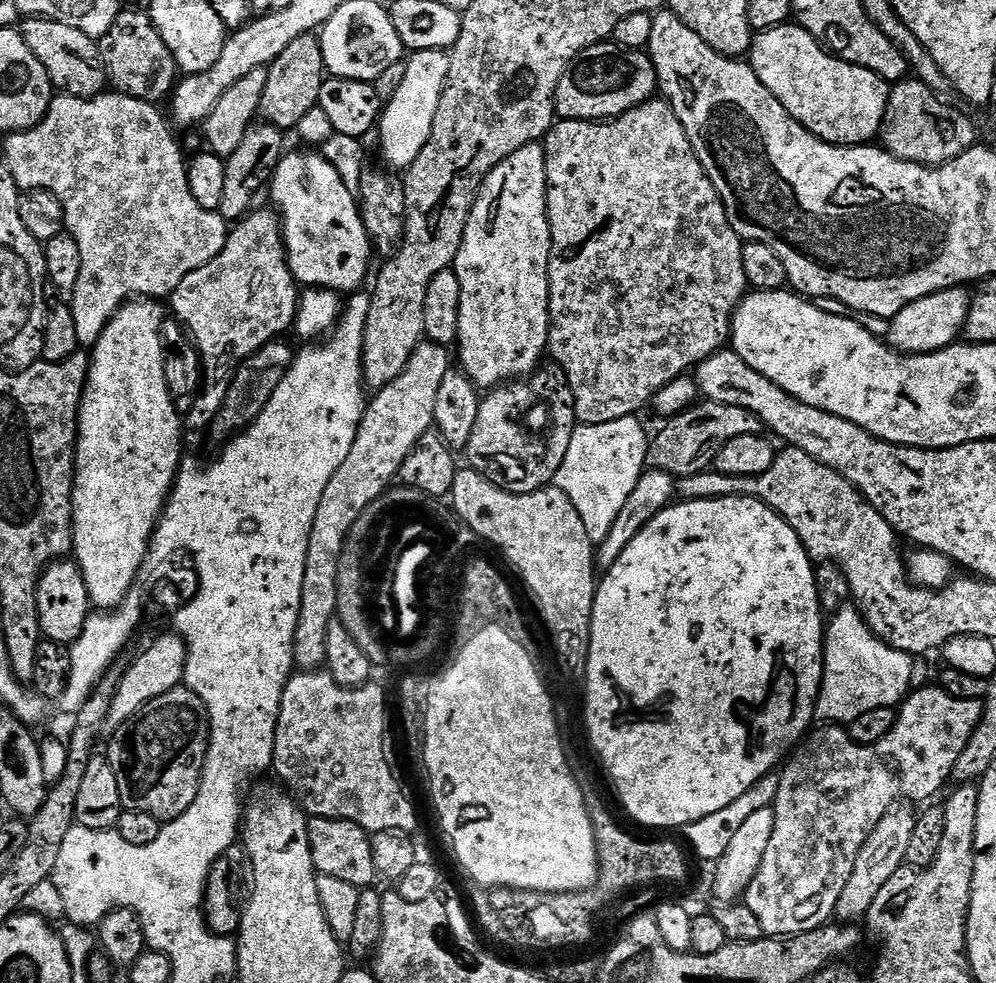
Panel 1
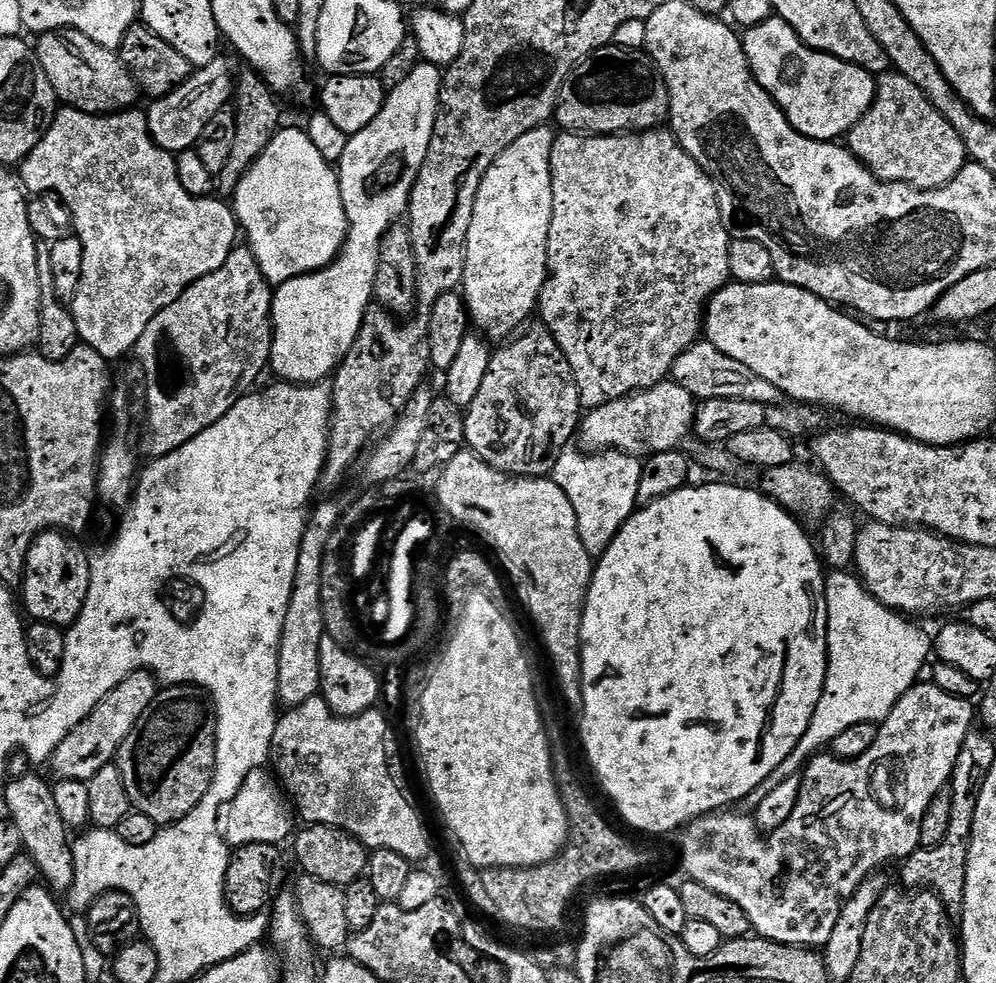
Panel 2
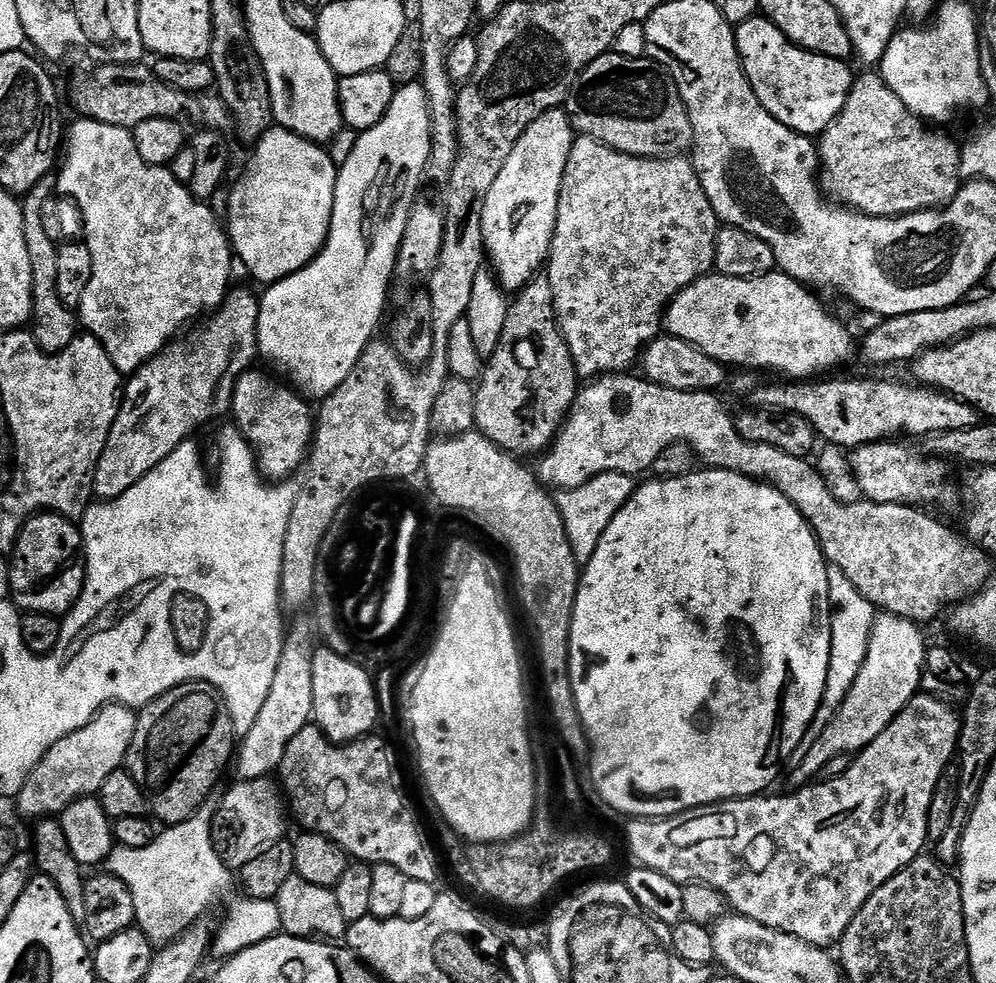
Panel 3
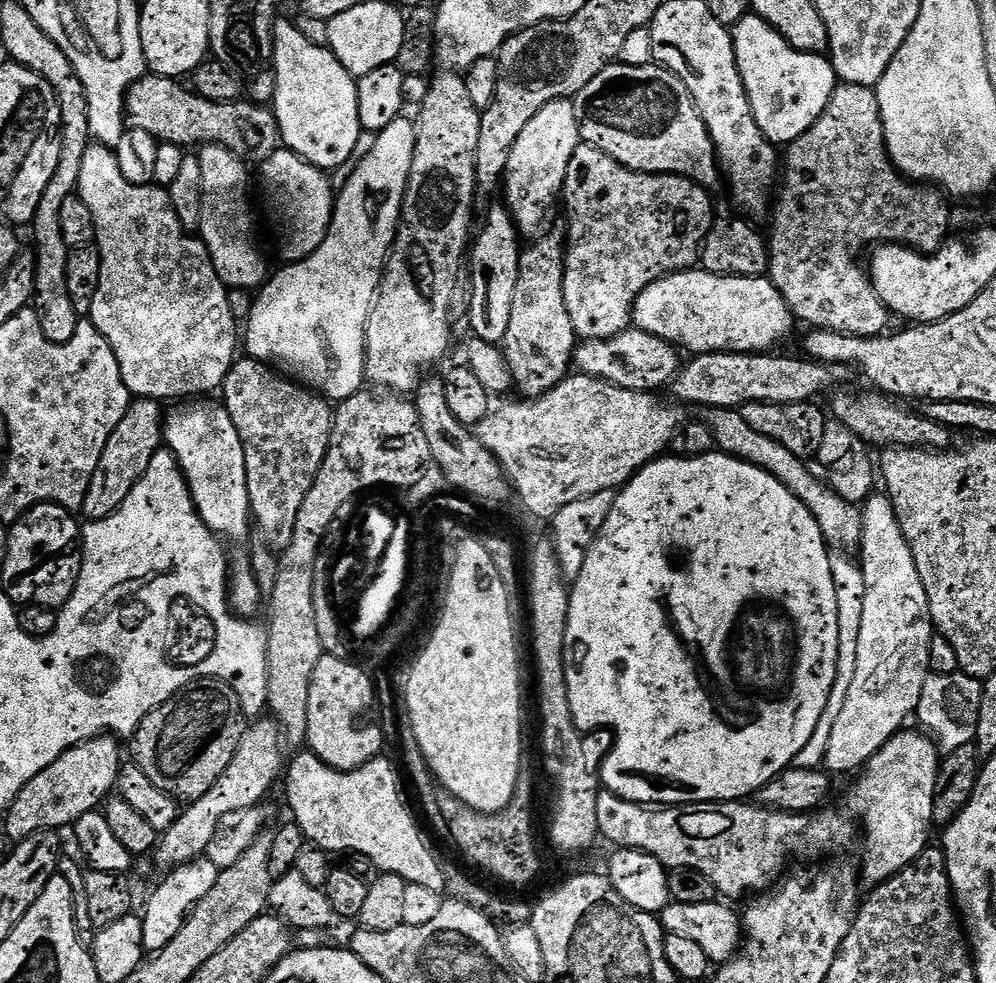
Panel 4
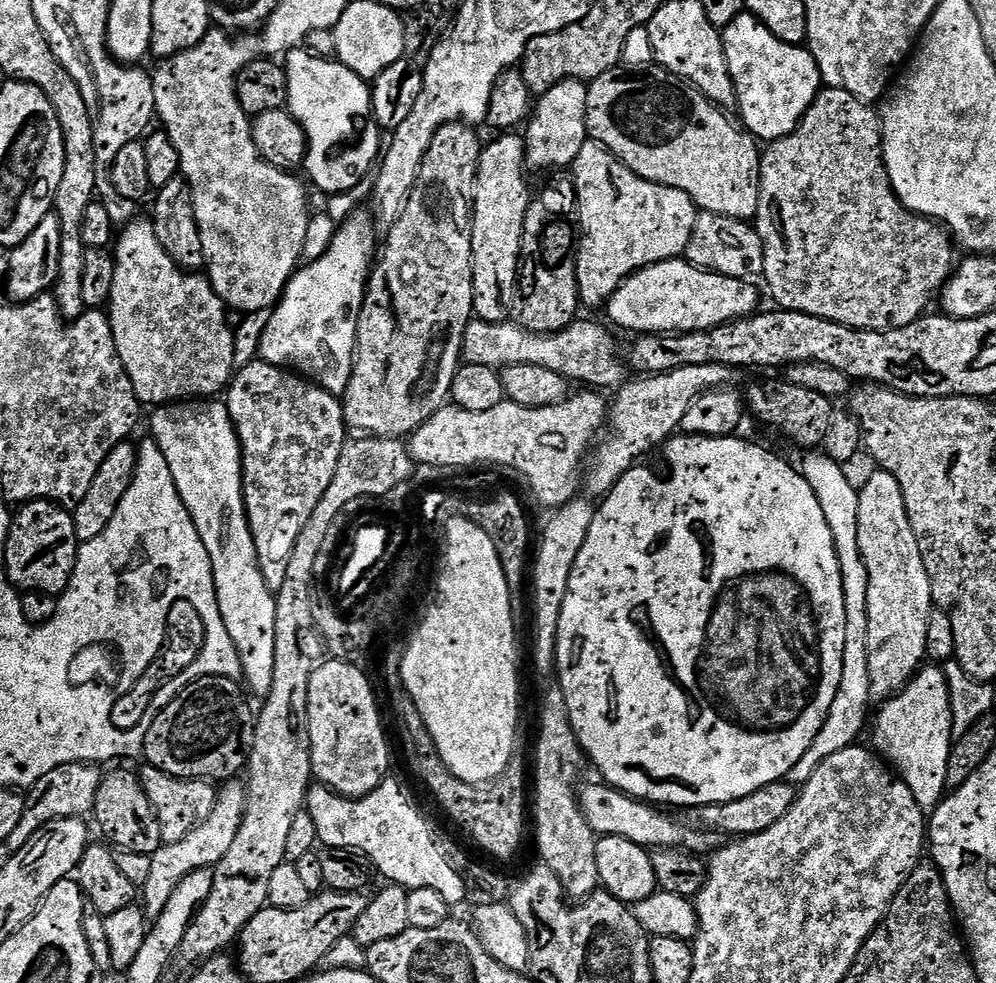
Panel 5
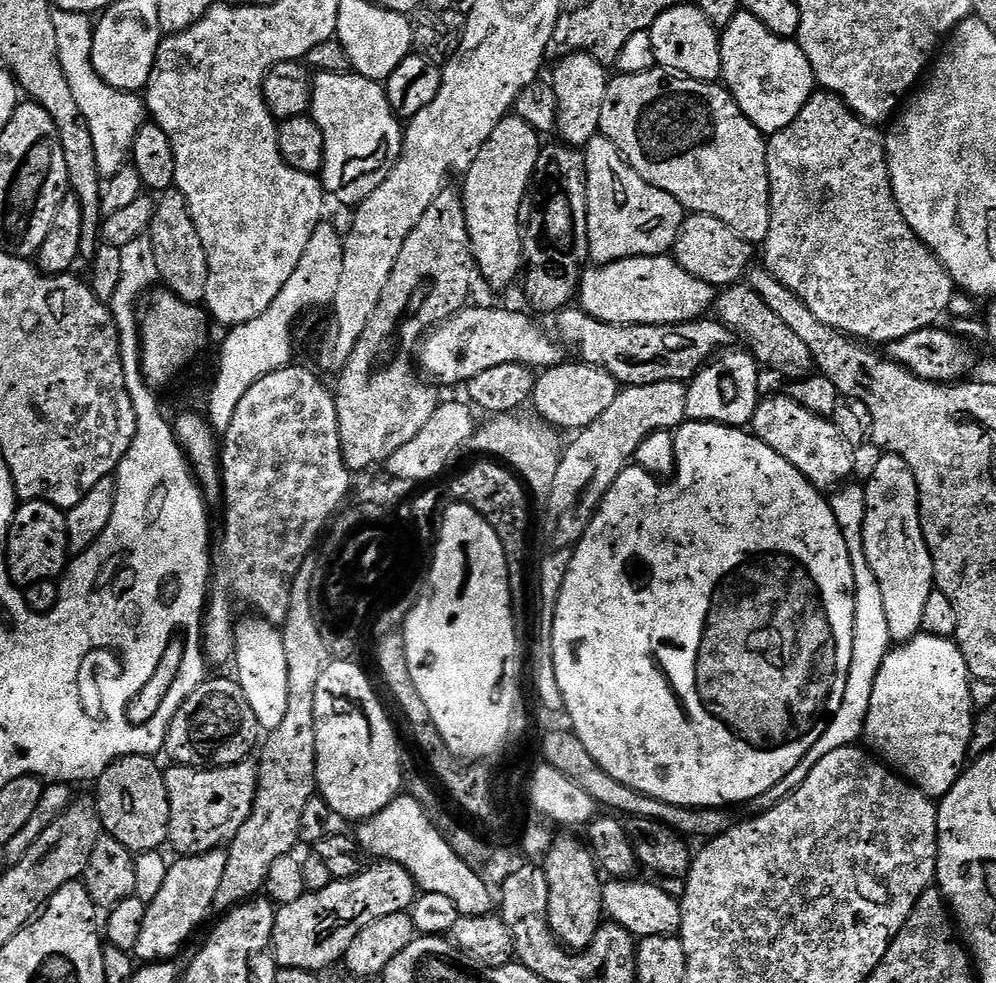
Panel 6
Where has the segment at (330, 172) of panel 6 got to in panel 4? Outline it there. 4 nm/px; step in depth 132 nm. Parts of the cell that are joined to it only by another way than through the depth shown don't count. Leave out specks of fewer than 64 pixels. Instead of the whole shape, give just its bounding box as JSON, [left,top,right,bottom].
[272,19,362,170]

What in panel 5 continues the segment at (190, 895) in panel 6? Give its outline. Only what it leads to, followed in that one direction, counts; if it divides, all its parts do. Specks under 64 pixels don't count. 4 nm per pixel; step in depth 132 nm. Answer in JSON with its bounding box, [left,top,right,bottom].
[142,778,245,918]

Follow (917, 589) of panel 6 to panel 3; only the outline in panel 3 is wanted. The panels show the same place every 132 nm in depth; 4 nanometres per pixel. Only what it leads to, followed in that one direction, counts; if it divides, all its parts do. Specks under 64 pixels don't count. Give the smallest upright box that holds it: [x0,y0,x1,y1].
[788,615,926,789]

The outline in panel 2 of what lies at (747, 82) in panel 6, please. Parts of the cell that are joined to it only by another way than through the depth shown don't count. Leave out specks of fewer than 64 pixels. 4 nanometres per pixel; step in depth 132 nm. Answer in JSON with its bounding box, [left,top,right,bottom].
[742,20,876,141]

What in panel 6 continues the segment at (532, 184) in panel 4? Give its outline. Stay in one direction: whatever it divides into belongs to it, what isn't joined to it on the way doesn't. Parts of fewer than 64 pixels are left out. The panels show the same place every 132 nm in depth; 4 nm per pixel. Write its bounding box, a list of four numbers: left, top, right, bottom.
[550,52,610,149]

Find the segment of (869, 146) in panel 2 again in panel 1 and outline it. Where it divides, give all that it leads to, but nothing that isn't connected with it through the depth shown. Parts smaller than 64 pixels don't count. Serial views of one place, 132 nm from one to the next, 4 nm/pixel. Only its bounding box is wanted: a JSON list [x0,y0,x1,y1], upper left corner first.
[878,78,977,166]

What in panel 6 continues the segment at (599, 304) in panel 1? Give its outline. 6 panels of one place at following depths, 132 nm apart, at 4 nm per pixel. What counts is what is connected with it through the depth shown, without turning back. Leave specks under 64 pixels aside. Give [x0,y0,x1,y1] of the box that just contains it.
[582,136,686,265]

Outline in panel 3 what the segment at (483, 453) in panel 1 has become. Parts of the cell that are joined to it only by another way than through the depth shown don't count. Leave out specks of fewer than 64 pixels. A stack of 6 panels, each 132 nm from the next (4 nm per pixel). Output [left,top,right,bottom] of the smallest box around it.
[476,274,578,458]

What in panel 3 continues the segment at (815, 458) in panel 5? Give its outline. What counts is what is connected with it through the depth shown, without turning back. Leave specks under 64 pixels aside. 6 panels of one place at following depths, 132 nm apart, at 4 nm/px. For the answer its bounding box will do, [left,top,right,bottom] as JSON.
[801,567,878,749]

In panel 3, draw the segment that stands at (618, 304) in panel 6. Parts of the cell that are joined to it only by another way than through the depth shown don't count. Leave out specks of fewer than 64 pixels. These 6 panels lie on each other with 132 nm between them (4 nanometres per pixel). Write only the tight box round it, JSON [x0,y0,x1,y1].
[663,270,854,382]

